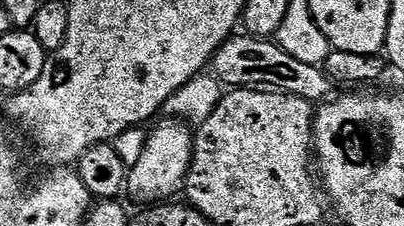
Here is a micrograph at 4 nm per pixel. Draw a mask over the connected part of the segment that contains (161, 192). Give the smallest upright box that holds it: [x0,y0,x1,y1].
[126,120,193,206]

